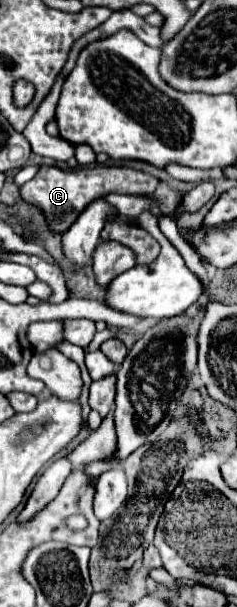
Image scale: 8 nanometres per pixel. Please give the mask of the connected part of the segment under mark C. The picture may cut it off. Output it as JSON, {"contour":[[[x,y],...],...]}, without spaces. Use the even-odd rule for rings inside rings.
{"contour":[[[41,165],[37,175],[27,181],[19,193],[21,199],[25,203],[35,205],[47,221],[49,231],[53,233],[65,233],[69,229],[69,225],[73,225],[73,221],[77,221],[77,217],[81,215],[81,211],[93,203],[99,197],[105,197],[109,193],[119,193],[119,195],[145,195],[151,197],[155,187],[157,187],[157,179],[149,173],[143,171],[135,171],[131,167],[95,167],[95,169],[59,169],[53,165]]]}

